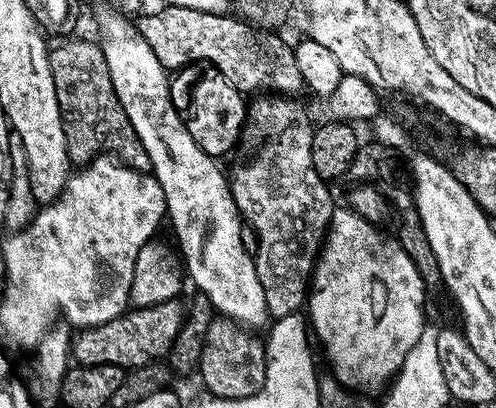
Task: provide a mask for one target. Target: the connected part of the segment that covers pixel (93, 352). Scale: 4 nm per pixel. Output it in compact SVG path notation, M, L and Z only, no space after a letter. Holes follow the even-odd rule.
M180 299L159 302L154 308L133 308L116 316L111 322L83 328L71 340L71 356L77 364L99 366L110 364L123 369L142 368L158 357L168 357L173 343L185 321L186 305ZM161 355L161 356L157 356Z

